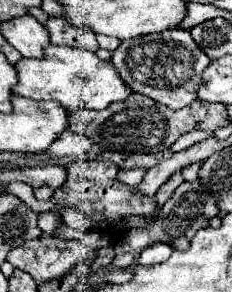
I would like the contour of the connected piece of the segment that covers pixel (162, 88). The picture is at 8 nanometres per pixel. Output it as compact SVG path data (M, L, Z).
M175 28L171 32L161 32L159 36L137 36L135 40L123 40L113 52L111 62L133 92L149 96L173 110L181 110L197 100L197 90L203 82L201 76L211 64L211 58L195 44L189 30Z

